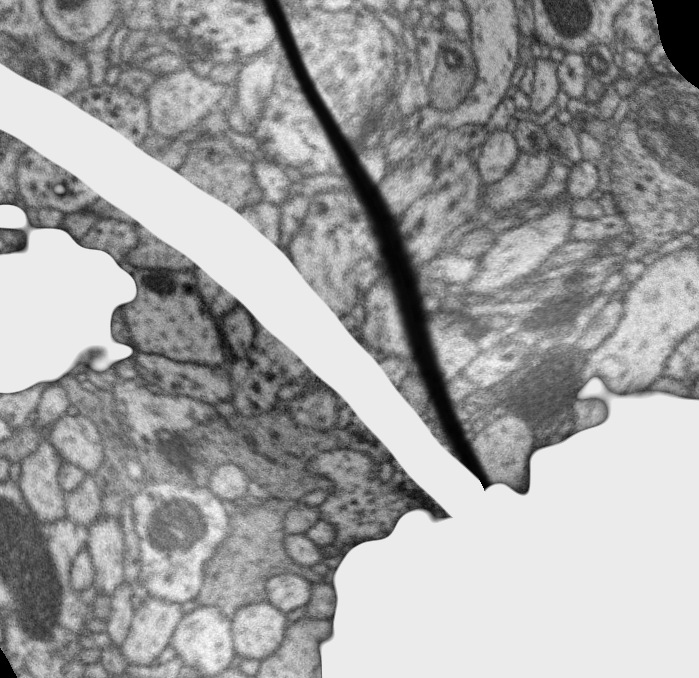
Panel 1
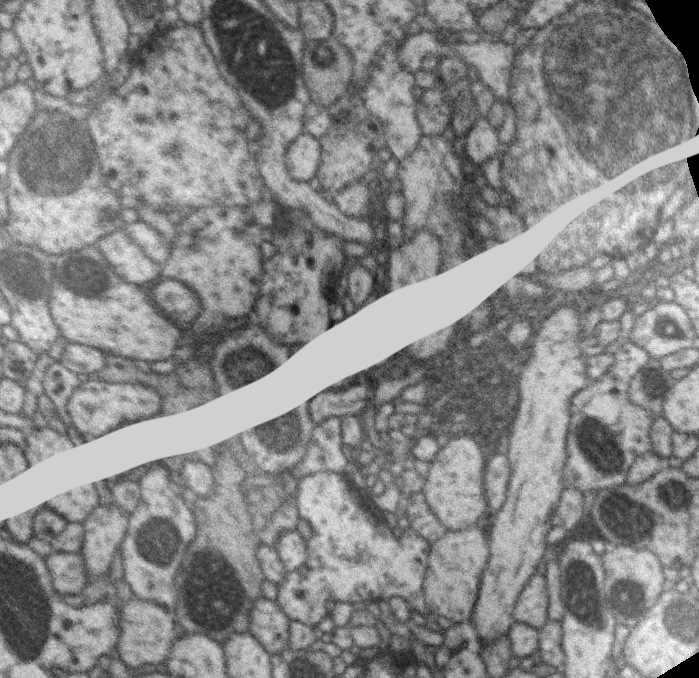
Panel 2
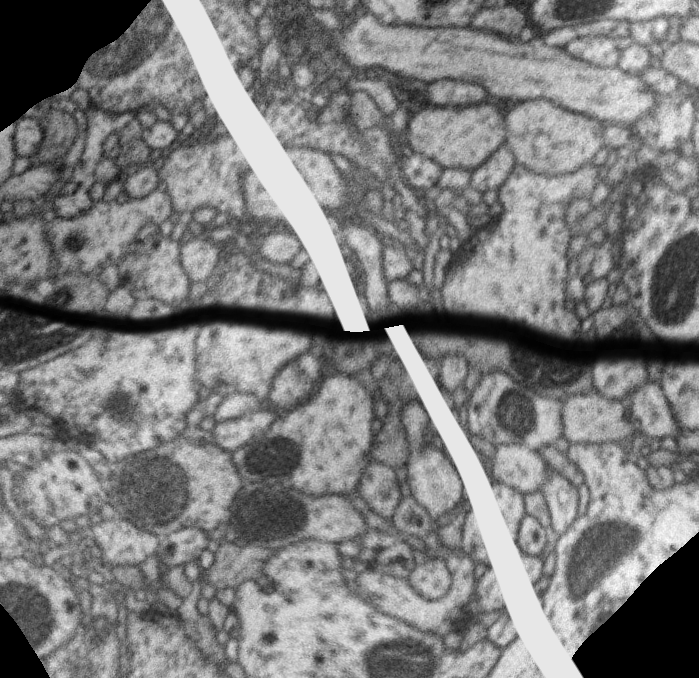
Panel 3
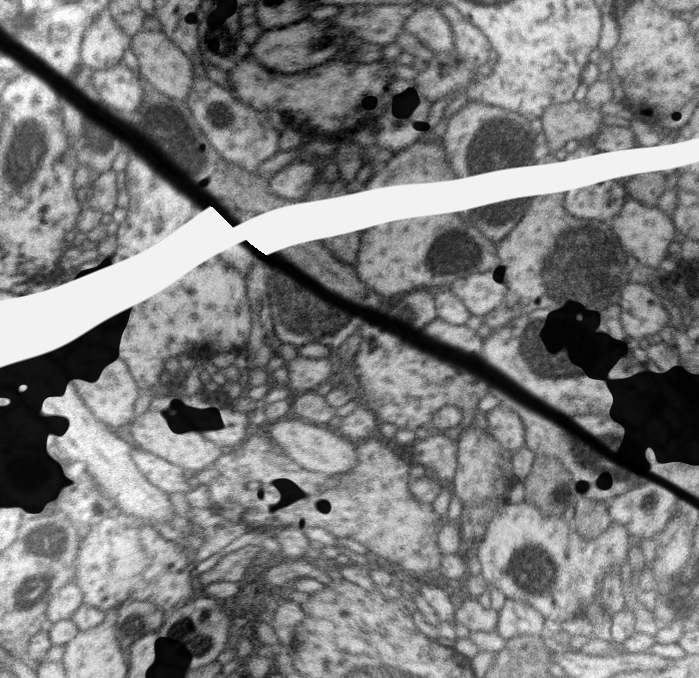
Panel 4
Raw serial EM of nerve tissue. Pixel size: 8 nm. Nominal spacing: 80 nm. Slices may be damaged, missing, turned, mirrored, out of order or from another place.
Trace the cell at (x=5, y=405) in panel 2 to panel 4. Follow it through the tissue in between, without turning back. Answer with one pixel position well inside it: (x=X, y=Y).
(x=428, y=23)

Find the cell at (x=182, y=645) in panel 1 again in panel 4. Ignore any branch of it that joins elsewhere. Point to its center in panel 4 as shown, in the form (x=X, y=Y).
(x=121, y=87)

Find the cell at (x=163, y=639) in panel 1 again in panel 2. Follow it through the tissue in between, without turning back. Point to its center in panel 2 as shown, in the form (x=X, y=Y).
(x=147, y=625)

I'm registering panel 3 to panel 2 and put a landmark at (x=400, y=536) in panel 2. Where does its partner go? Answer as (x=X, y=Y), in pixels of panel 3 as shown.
(x=508, y=204)

